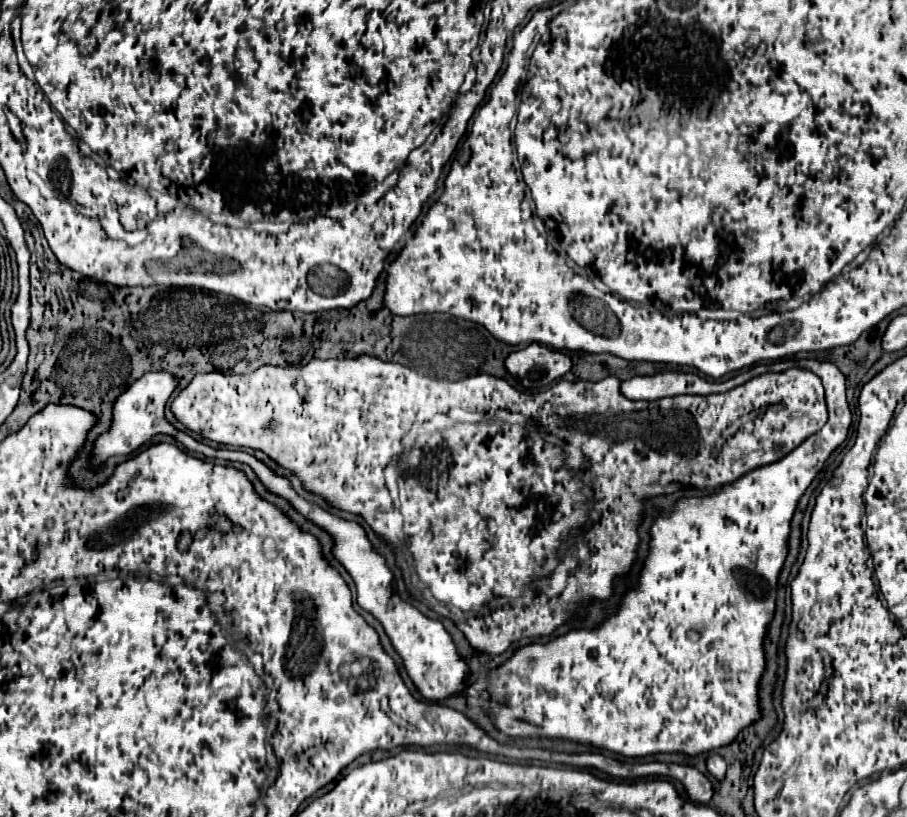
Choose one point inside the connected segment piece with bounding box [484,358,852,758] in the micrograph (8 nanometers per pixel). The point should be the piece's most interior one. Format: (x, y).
(639, 685)

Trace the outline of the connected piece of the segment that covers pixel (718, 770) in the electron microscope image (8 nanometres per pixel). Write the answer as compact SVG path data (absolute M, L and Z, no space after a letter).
M710 754L708 760L706 760L706 766L708 766L710 774L714 774L718 780L724 778L724 774L726 774L726 762L724 762L724 758L720 754Z

